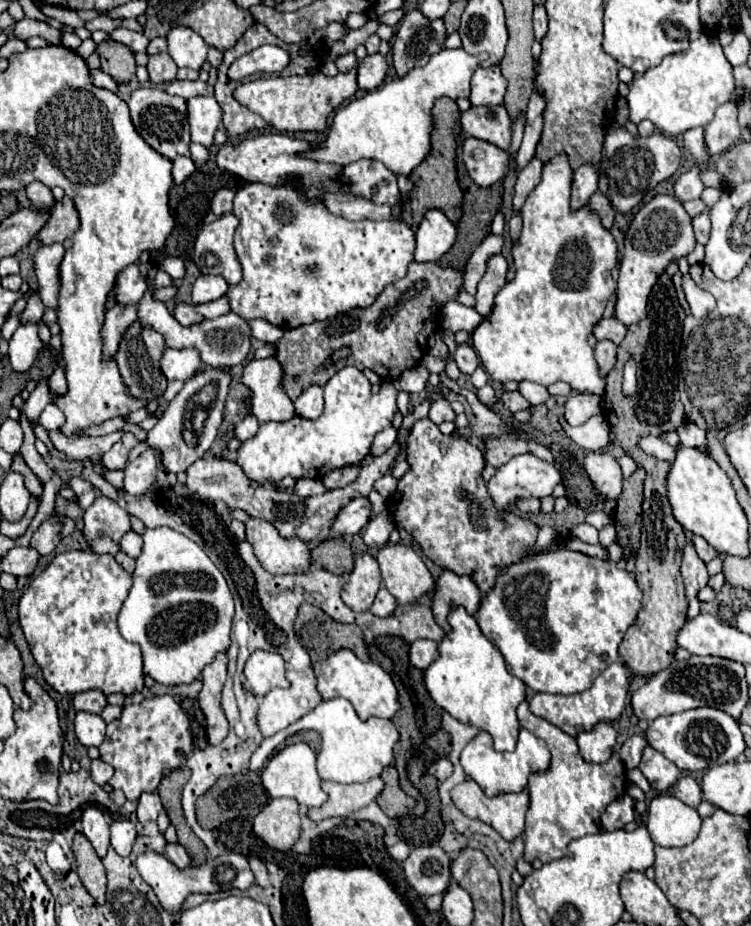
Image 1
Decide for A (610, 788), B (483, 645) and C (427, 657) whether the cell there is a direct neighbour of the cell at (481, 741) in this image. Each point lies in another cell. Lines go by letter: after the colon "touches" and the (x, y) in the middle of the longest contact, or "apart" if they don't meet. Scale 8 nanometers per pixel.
A: touches (547, 748)
B: touches (493, 745)
C: apart

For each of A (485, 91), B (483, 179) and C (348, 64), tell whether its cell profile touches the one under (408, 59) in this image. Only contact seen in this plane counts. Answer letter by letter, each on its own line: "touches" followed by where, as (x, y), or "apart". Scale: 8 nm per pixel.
A: apart
B: apart
C: apart

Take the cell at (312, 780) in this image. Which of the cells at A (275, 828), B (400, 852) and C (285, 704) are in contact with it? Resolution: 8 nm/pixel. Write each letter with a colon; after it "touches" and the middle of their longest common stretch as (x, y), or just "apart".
A: touches (288, 797)
B: apart
C: apart

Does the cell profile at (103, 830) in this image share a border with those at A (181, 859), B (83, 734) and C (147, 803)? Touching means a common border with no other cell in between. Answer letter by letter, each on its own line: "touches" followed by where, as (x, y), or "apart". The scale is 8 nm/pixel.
A: apart
B: apart
C: apart

